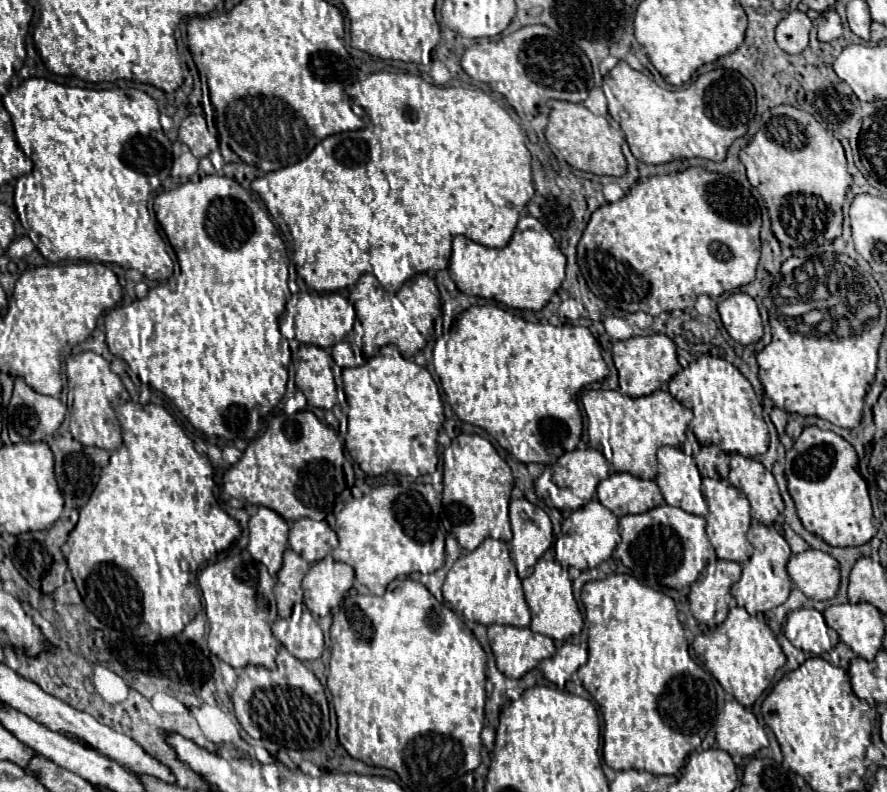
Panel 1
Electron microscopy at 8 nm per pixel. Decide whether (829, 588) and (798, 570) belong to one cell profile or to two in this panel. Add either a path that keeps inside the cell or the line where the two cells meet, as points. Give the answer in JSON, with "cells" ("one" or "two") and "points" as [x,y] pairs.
{"cells":"one","points":[[816,580],[808,574]]}

